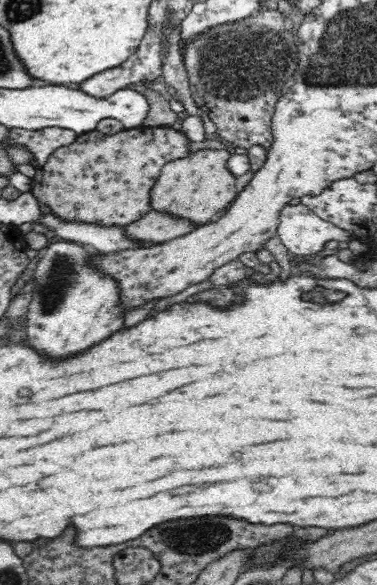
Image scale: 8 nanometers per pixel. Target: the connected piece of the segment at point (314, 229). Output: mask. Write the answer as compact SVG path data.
M289 204L279 212L276 236L290 253L298 256L319 252L326 241L342 243L356 240L352 233L342 231L331 222L318 218L306 206L294 207Z

